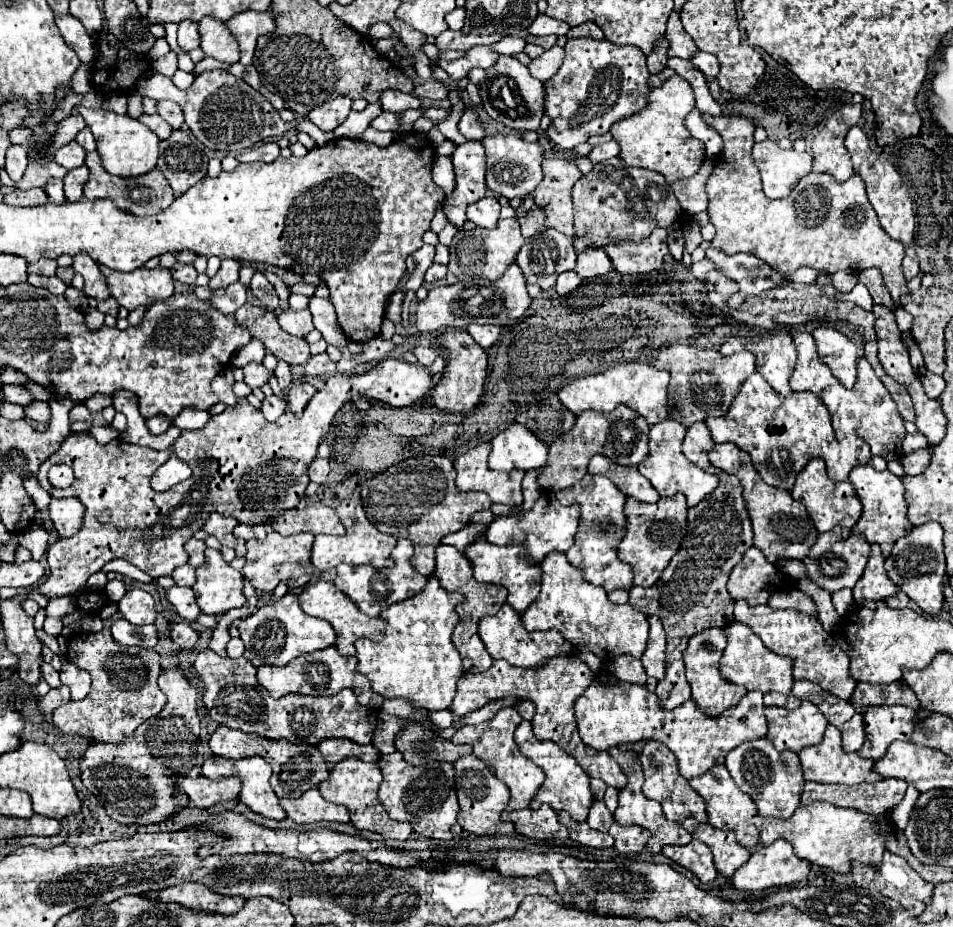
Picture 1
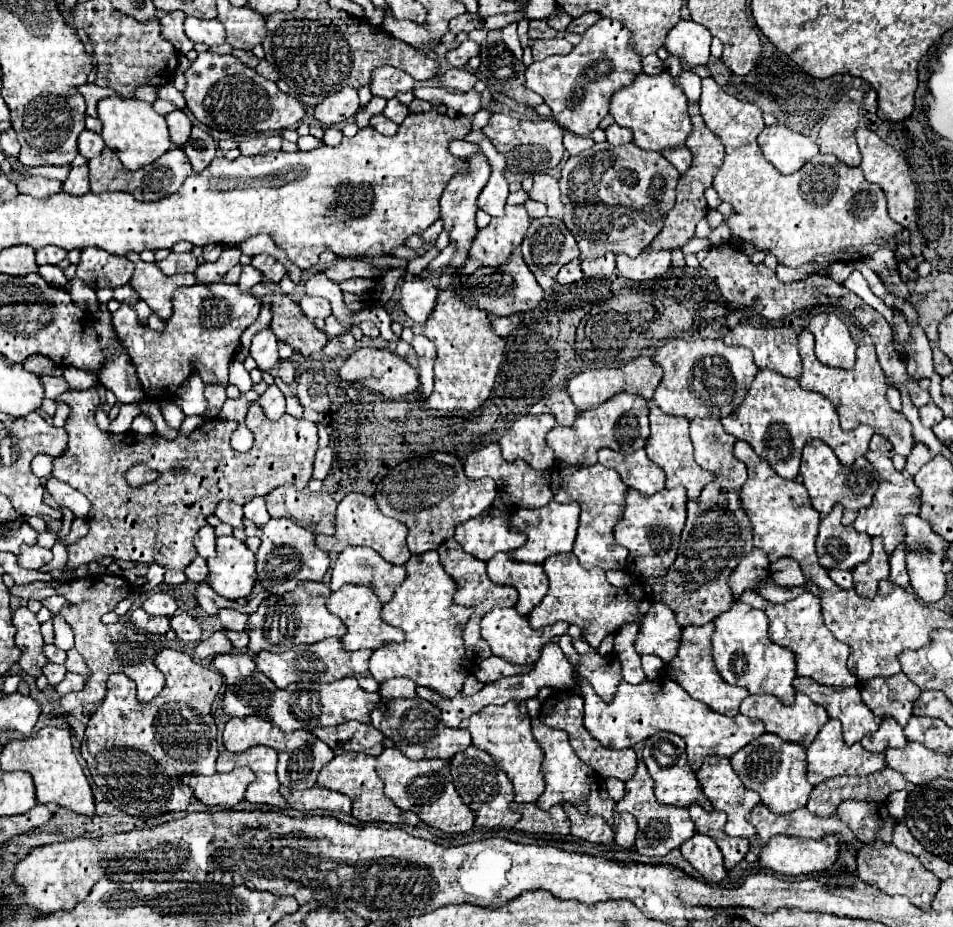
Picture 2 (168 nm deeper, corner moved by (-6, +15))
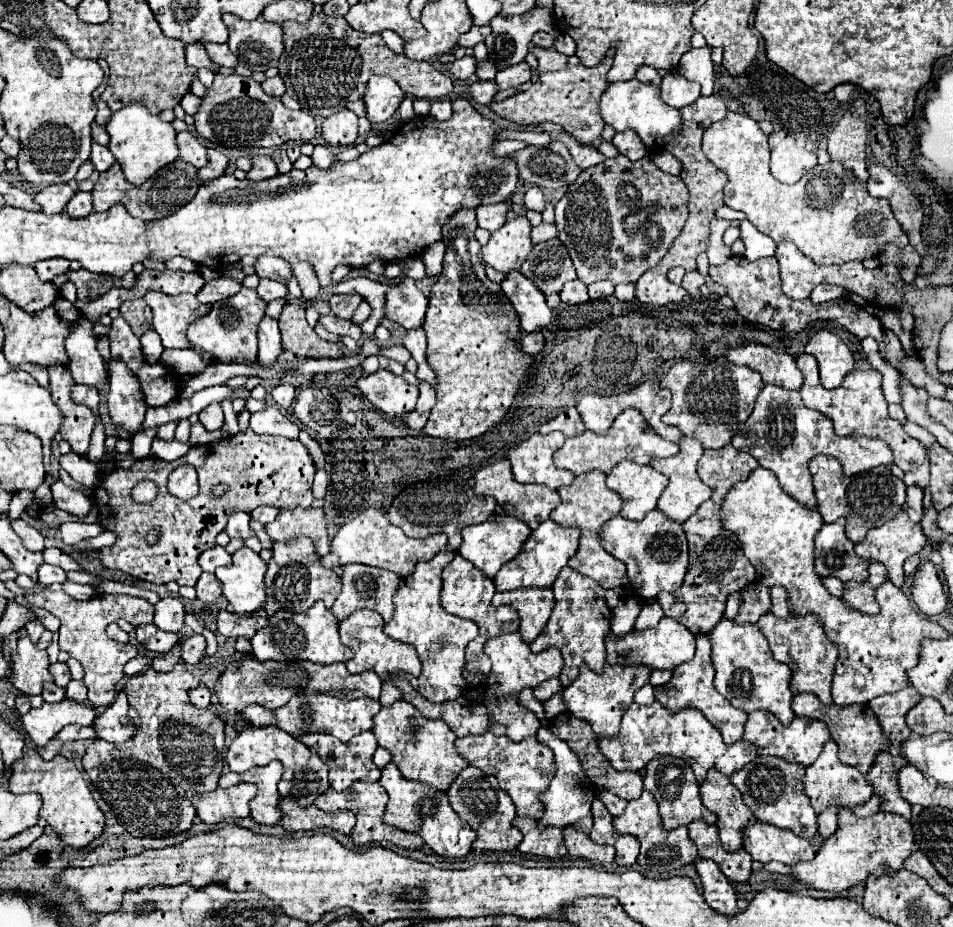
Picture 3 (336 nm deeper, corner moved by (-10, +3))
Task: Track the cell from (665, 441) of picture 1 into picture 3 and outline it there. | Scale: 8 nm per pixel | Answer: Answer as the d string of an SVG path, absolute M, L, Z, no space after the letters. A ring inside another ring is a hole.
M684 438L680 442L680 452L676 456L672 456L672 458L654 458L650 462L650 466L654 470L666 474L668 480L670 480L668 486L666 486L666 490L662 492L662 496L658 500L658 510L664 512L668 516L668 520L684 524L698 510L698 506L710 498L710 494L712 494L710 488L700 480L700 476L696 472L696 462L700 460L702 452L704 450L702 450L700 444L696 444L692 438Z

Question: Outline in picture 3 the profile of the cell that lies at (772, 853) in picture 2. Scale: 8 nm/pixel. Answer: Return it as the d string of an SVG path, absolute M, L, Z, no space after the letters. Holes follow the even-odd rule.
M842 808L838 812L838 830L820 846L816 856L808 862L794 866L794 876L818 890L842 892L852 886L864 886L868 876L882 876L886 872L898 872L904 868L904 860L916 850L912 824L898 816L876 812L868 818L858 818L852 810Z

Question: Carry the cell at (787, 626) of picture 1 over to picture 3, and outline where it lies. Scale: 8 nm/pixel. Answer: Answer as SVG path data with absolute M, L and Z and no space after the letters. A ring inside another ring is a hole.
M768 612L758 620L756 626L768 638L774 658L778 662L790 666L790 670L792 670L792 680L790 680L792 694L810 692L810 694L816 694L824 704L830 706L832 704L830 684L832 684L834 664L836 664L838 652L836 652L836 646L824 636L820 620L816 620L816 616L806 616L806 618L786 616L786 618L778 618L778 616L772 616Z

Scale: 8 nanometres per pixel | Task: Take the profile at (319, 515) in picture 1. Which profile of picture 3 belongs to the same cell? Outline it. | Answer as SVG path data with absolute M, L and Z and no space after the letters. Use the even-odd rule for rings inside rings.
M320 508L280 510L280 516L266 526L266 532L272 536L272 540L282 540L282 542L298 536L306 536L312 540L318 556L326 556L330 552L326 518Z

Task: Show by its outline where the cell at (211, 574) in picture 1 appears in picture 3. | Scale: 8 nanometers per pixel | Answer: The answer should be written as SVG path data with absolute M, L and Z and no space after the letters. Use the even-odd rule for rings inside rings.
M250 548L232 554L230 568L216 570L216 578L224 586L224 596L236 614L252 614L266 604L264 574L266 562Z

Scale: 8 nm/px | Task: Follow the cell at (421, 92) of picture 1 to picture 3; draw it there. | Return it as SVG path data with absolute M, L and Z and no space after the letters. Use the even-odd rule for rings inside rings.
M478 80L472 84L472 98L478 102L478 104L490 104L494 100L494 96L498 94L498 84L496 80Z

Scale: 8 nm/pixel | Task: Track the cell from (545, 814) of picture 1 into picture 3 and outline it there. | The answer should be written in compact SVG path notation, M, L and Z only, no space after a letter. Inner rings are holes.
M534 824L532 830L524 834L524 840L520 842L518 850L522 854L532 854L532 856L542 856L542 858L562 858L566 856L562 828L548 826L544 830L538 830Z

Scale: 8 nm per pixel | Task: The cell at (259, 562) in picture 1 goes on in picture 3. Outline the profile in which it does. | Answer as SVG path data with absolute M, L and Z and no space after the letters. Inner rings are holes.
M296 538L288 544L274 542L274 556L268 562L266 570L266 612L268 616L274 616L278 610L286 612L306 612L314 602L322 600L326 608L332 608L336 596L340 594L340 578L334 570L328 570L320 564L320 556L316 556L314 546L308 538Z

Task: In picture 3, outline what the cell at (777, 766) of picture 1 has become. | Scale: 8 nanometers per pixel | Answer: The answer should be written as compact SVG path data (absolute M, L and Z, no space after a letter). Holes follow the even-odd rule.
M758 756L752 760L742 772L736 772L730 776L730 782L742 792L744 804L752 810L756 820L768 822L772 826L792 830L798 836L812 838L816 834L816 812L808 798L804 798L804 766L802 764L790 764L786 760L780 760L776 756Z

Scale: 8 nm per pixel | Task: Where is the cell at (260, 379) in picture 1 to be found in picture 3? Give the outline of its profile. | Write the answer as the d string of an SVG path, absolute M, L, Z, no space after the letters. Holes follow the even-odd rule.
M264 316L258 324L258 362L262 366L272 366L282 352L278 320Z

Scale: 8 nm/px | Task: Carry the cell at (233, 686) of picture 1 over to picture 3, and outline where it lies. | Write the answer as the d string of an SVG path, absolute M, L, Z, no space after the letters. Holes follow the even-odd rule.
M316 694L316 696L294 696L290 702L282 708L268 710L258 704L248 706L242 716L252 722L252 726L276 726L290 736L298 738L308 732L322 732L322 734L332 734L340 742L350 742L356 734L366 732L372 728L372 718L380 712L380 702L372 698L358 698L358 700L340 700L334 696L326 694Z

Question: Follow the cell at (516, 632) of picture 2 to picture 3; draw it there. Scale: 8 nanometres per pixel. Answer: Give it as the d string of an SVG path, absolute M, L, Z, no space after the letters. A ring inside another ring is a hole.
M512 632L508 636L496 636L496 638L488 640L484 652L492 662L492 670L490 670L490 676L486 680L486 686L488 686L490 694L482 694L484 700L480 700L488 708L488 714L492 718L488 730L496 736L508 736L512 742L522 742L528 736L536 736L536 732L540 728L540 722L530 710L526 710L524 706L518 704L518 694L524 688L536 688L544 680L560 676L562 666L564 666L564 660L562 660L560 652L556 648L548 648L540 654L534 654L522 642L518 632Z

